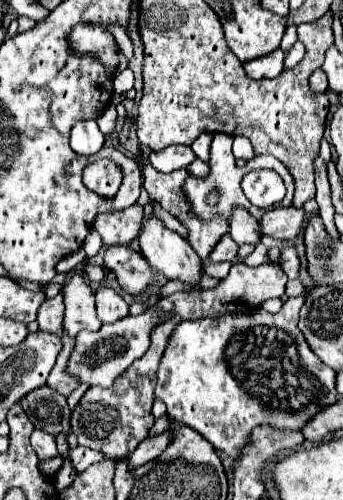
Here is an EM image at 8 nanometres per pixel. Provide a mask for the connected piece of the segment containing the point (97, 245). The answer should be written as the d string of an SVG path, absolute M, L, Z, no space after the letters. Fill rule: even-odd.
M92 229L90 233L88 233L88 237L86 237L86 241L84 241L84 245L82 245L82 249L86 251L86 255L88 257L92 257L92 255L96 255L100 249L102 249L102 239L100 239L100 235Z

